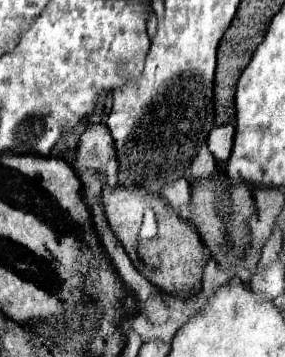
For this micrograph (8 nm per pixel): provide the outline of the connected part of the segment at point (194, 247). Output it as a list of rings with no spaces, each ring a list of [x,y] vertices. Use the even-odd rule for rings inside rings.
[[[120,185],[104,187],[102,203],[110,229],[124,245],[136,269],[148,281],[156,281],[154,283],[156,287],[176,297],[190,297],[200,289],[202,269],[204,269],[204,255],[202,255],[204,245],[200,241],[196,227],[190,221],[176,215],[174,209],[160,195],[150,197],[148,191],[140,191],[140,187],[120,187]],[[146,207],[152,209],[154,213],[154,221],[156,221],[154,233],[144,231]]]

